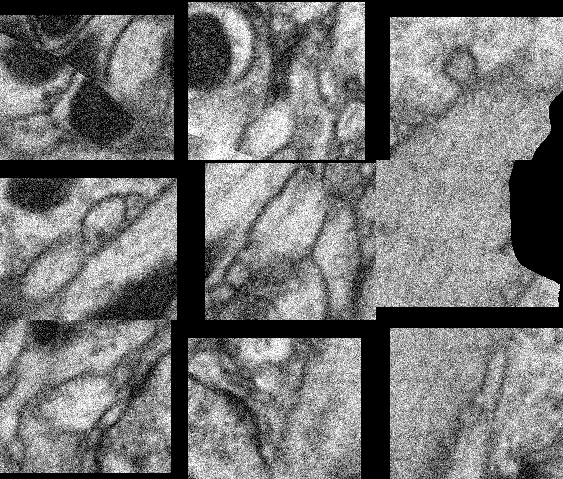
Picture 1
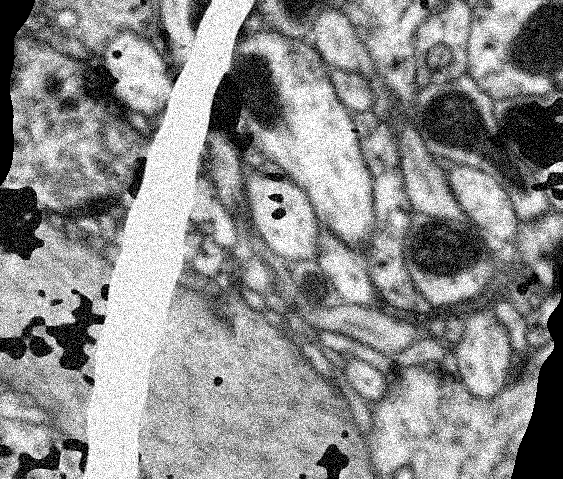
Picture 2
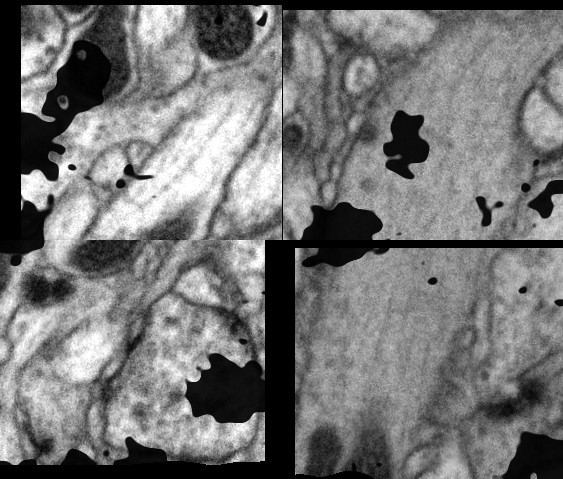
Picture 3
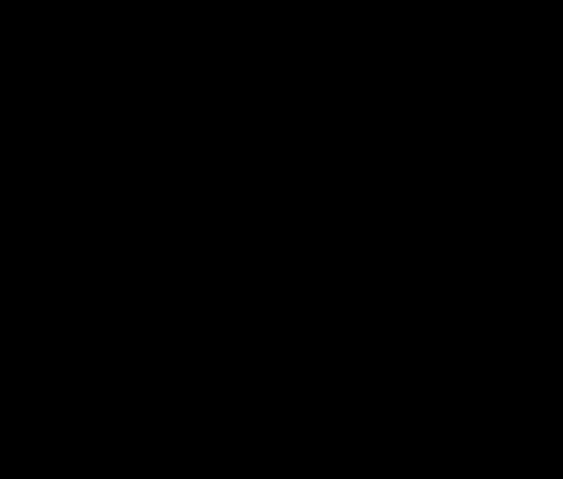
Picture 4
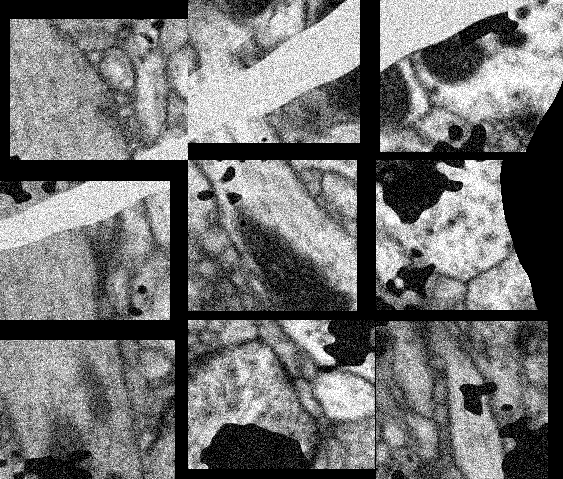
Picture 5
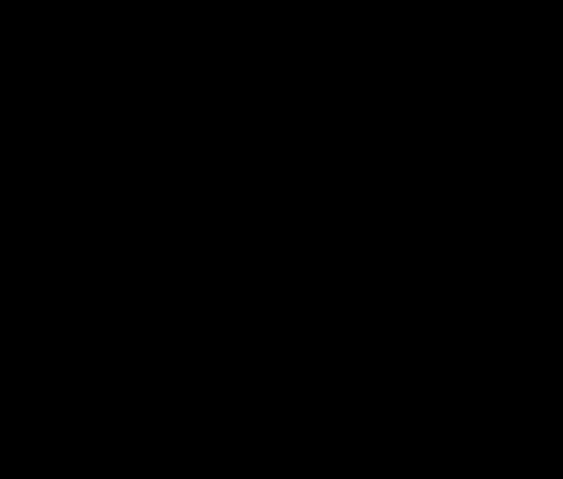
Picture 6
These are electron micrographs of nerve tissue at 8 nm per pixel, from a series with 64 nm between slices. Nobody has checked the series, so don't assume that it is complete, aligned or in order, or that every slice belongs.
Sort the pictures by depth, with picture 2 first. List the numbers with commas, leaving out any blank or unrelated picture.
2, 3, 1, 5

